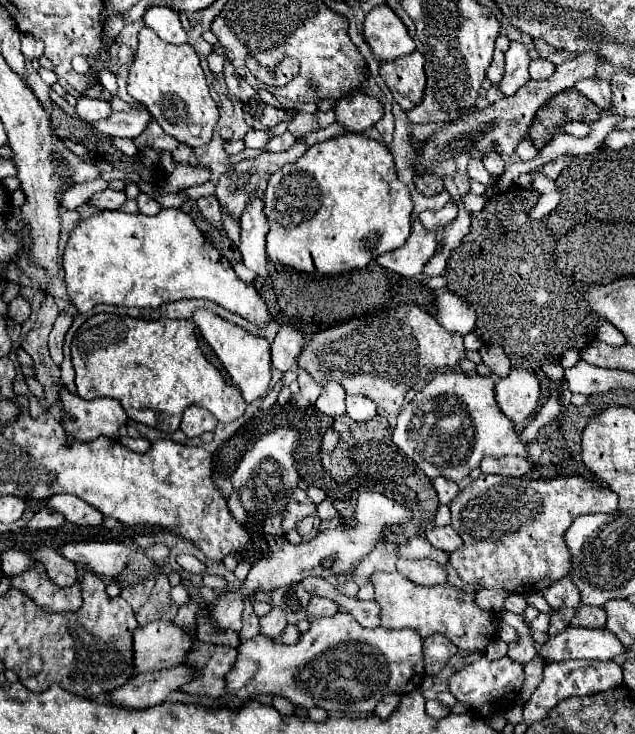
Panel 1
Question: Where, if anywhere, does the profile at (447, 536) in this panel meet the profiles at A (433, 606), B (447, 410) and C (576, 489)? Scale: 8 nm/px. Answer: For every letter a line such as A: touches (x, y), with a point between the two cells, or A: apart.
A: apart
B: apart
C: touches (458, 535)

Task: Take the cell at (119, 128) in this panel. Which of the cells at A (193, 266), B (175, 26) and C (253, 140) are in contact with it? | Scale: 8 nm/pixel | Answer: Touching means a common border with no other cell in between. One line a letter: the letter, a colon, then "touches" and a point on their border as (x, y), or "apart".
A: apart
B: apart
C: apart

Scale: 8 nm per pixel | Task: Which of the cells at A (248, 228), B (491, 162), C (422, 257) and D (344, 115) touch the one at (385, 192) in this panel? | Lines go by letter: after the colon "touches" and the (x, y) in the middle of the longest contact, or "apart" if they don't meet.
A: touches (268, 230)
B: apart
C: touches (400, 246)
D: touches (355, 131)

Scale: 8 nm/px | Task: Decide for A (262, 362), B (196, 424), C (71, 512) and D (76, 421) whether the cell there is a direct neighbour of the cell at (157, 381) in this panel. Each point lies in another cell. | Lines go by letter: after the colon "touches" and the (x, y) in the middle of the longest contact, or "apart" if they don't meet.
A: touches (239, 390)
B: touches (200, 407)
C: apart
D: touches (107, 396)

